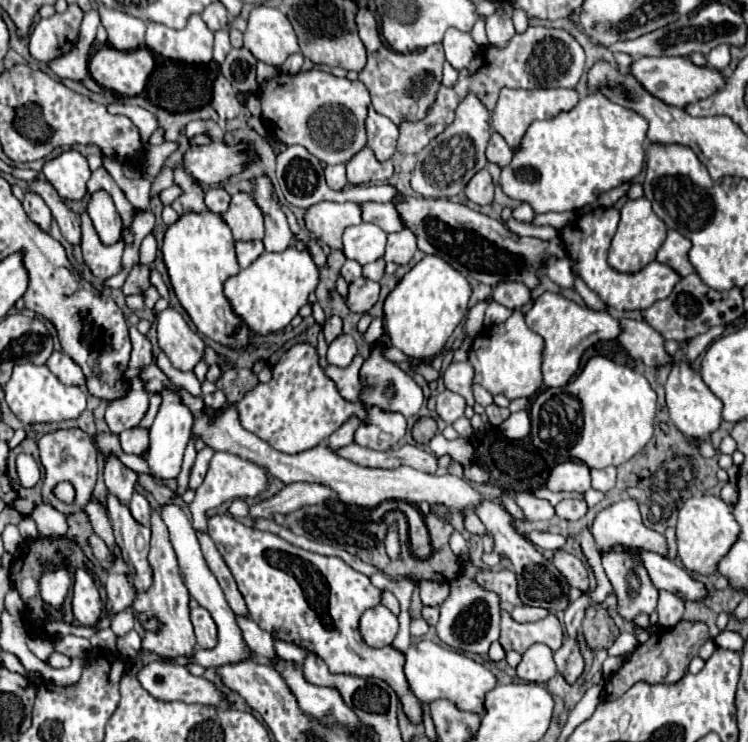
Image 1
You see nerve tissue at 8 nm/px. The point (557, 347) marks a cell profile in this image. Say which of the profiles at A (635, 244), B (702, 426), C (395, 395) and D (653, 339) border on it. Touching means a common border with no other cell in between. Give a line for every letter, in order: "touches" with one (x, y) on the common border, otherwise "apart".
A: apart
B: apart
C: apart
D: touches (621, 330)

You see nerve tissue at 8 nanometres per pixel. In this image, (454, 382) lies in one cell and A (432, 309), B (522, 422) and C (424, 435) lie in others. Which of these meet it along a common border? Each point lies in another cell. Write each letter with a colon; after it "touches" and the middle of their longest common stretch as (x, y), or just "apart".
A: apart
B: apart
C: apart

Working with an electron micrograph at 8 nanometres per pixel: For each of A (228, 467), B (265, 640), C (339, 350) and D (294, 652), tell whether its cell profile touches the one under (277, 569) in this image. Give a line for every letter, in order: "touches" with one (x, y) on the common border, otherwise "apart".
A: touches (207, 519)
B: touches (261, 628)
C: apart
D: touches (292, 643)

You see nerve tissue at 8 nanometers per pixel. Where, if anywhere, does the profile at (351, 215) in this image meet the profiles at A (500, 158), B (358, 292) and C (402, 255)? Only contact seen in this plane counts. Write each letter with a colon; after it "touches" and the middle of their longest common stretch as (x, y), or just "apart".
A: apart
B: apart
C: apart

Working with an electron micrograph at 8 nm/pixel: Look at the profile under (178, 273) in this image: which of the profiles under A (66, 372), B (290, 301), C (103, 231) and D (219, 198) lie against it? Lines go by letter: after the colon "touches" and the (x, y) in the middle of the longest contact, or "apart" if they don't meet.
A: apart
B: touches (233, 306)
C: apart
D: touches (212, 212)

